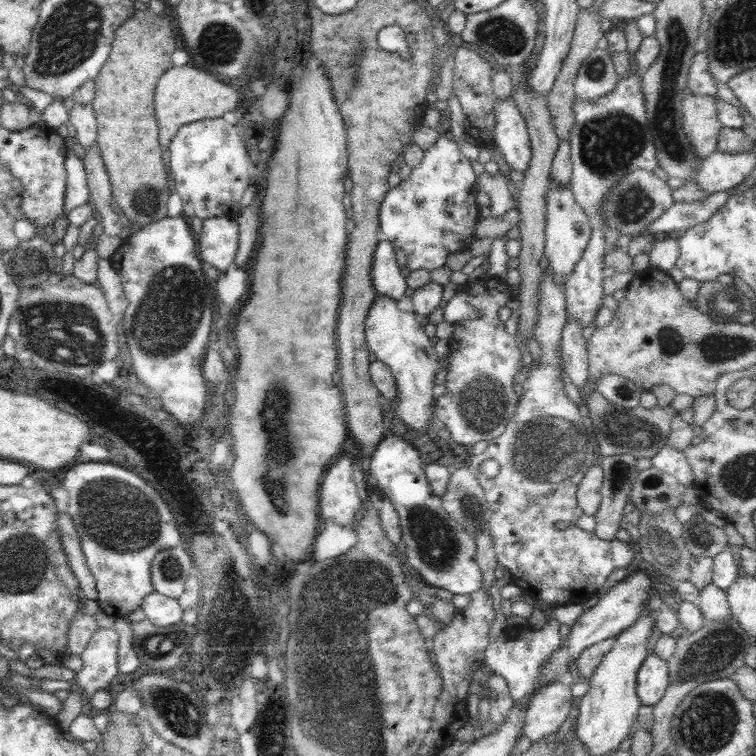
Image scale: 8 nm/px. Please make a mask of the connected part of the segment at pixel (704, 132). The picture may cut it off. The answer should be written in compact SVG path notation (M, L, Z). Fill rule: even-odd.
M688 93L682 101L682 128L700 161L717 151L716 144L722 130L717 110L716 98L712 96L694 96L693 93Z

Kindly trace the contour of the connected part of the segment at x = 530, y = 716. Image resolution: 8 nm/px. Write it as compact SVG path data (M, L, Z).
M554 682L532 694L526 706L526 718L522 734L532 742L540 742L549 734L554 734L562 726L572 708L571 685Z

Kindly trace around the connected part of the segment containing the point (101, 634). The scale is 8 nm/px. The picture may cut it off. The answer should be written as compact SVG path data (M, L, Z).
M113 627L96 629L88 646L81 654L82 669L76 673L76 682L84 696L91 697L97 690L108 688L117 678L118 632Z

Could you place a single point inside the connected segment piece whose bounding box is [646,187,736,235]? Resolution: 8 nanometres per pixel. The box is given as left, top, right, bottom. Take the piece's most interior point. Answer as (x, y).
(684, 215)

